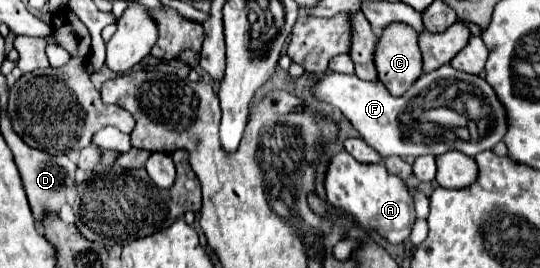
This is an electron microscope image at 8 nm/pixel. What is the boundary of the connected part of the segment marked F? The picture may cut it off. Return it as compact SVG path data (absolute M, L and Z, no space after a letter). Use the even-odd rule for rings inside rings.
M447 64L447 66L441 66L441 68L435 70L435 72L421 74L421 76L417 78L417 82L415 82L403 96L399 96L399 98L391 96L391 94L387 92L387 88L385 88L379 80L367 82L367 80L357 78L355 74L349 76L349 74L337 74L337 72L325 74L325 76L317 82L317 86L313 88L313 92L315 92L315 96L317 96L319 100L329 102L331 106L339 108L339 110L343 112L343 116L353 124L353 128L361 134L361 138L363 138L365 142L369 142L369 146L375 148L381 156L401 156L401 158L407 158L407 156L413 156L413 158L415 158L415 156L423 156L423 154L439 156L439 154L443 154L443 152L447 152L447 150L461 150L461 152L467 154L467 156L475 156L475 154L479 154L479 152L491 150L499 140L503 140L503 136L507 134L507 128L509 128L507 110L505 110L505 106L501 104L501 100L497 98L497 94L493 92L493 88L487 84L487 80L483 80L483 78L479 78L479 76L471 76L471 74L459 72L459 70L451 68L449 64ZM441 78L457 78L457 80L465 80L465 82L471 82L471 84L475 84L477 88L481 88L483 96L489 100L491 114L493 114L493 118L495 118L493 130L489 130L483 140L479 140L479 142L447 140L447 142L431 144L431 142L413 142L413 138L403 138L403 130L401 130L401 120L399 120L399 116L403 114L407 102L409 102L413 96L417 96L417 94L429 90L429 86L431 86L433 82L437 82L437 80L441 80Z

